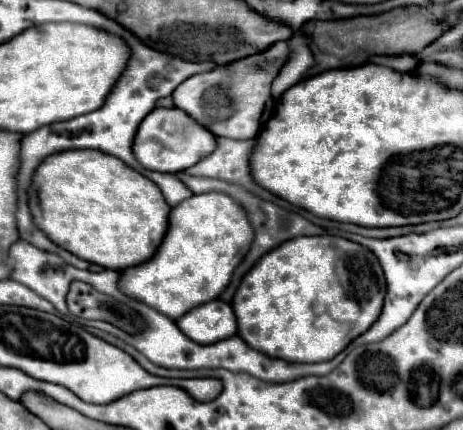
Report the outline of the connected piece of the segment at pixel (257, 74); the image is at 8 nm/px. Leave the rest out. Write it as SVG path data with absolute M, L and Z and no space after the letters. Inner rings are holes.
M276 42L264 52L216 66L210 72L194 74L174 90L174 106L188 112L194 120L208 126L218 138L246 140L256 136L270 120L270 86L280 68L290 58L288 42Z

